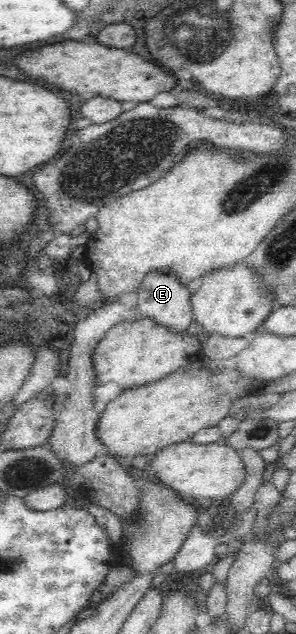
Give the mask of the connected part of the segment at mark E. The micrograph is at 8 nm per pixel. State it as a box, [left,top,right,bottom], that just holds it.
[137,271,193,332]

